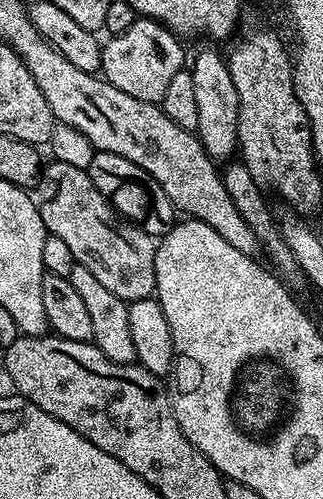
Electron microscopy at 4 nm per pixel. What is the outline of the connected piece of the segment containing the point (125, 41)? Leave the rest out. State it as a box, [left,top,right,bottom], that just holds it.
[101,17,187,103]

